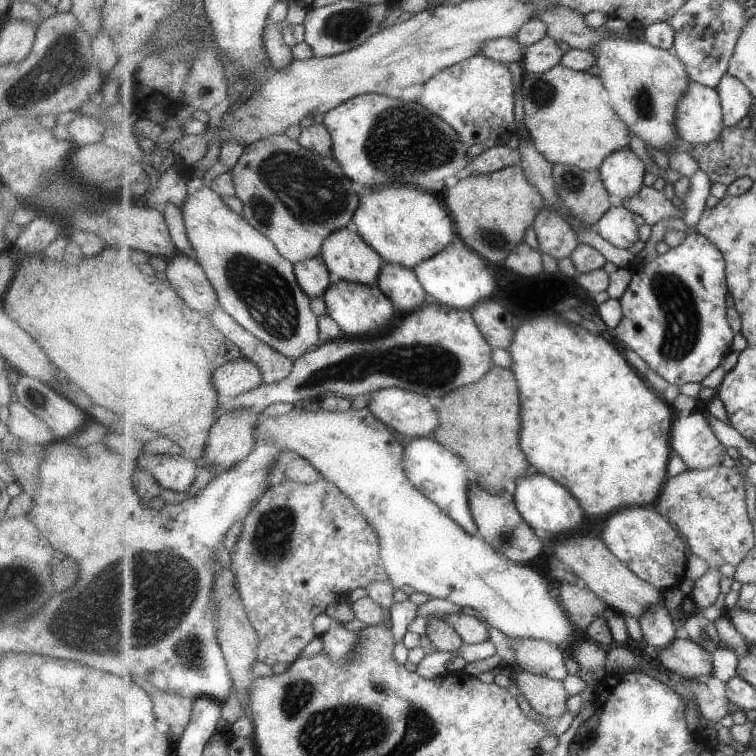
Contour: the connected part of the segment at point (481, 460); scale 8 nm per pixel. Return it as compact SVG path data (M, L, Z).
M495 365L479 382L461 386L434 403L441 426L432 436L462 458L470 481L497 493L505 490L505 484L511 480L516 482L517 478L532 472L529 459L519 444L523 418L519 384L513 370Z

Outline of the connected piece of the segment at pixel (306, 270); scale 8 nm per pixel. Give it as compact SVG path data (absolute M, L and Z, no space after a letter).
M320 257L307 258L294 265L301 288L311 298L321 298L331 288L331 276L327 264Z

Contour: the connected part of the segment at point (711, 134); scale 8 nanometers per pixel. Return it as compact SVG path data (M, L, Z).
M692 81L686 96L679 100L675 126L679 136L692 145L709 144L719 139L724 130L719 92Z

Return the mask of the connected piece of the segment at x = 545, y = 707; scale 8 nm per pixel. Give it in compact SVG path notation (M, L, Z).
M527 670L517 672L513 679L523 690L535 713L554 721L568 711L567 700L570 696L561 680L533 674Z

